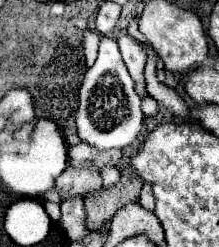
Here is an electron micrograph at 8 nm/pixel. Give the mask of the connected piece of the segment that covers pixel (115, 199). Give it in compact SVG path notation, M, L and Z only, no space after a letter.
M129 167L121 169L121 179L111 189L97 189L85 197L85 217L87 229L101 229L103 223L111 221L115 209L135 203L139 199L139 191L143 187L143 179L139 179Z

